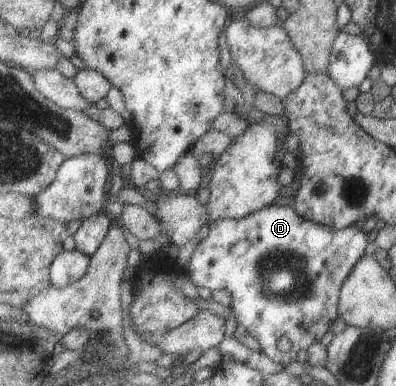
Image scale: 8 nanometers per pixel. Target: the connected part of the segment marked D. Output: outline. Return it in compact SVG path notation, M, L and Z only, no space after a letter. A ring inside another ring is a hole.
M274 204L247 215L244 219L220 219L209 226L210 233L199 242L194 257L183 267L183 272L192 277L195 286L231 291L234 317L259 342L260 351L276 363L285 366L294 363L298 353L302 349L307 352L319 342L336 319L340 285L364 253L366 232L354 224L339 230L330 229L327 225L302 217L295 207ZM282 337L291 341L288 352L278 349L278 341Z

